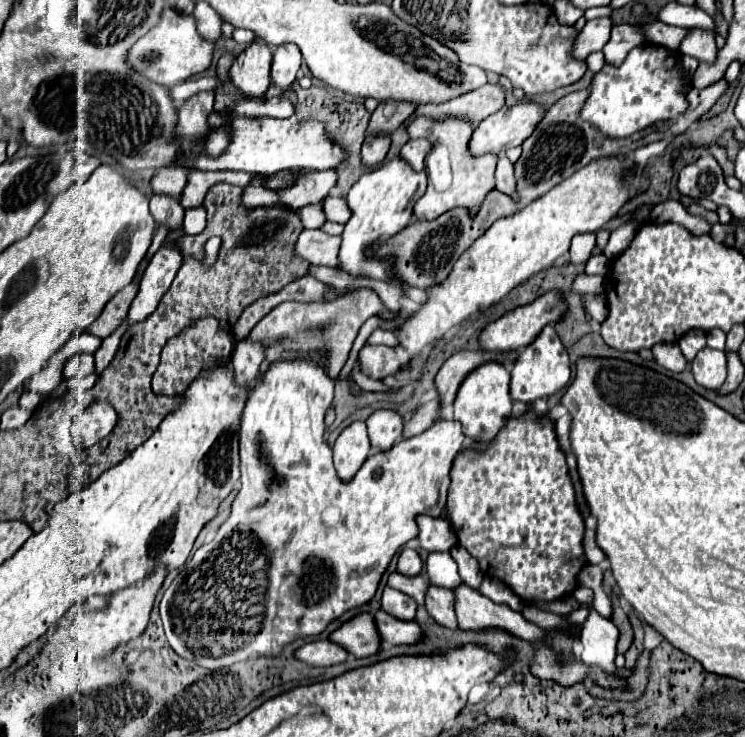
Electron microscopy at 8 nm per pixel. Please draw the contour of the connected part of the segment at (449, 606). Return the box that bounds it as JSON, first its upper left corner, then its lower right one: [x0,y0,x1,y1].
[426,586,456,630]

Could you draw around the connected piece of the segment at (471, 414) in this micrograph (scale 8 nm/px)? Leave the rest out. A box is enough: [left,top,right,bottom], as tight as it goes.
[454,362,512,442]

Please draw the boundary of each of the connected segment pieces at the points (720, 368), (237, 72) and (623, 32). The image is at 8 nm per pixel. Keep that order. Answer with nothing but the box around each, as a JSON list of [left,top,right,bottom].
[[690,348,728,390],[230,40,272,98],[604,24,646,66]]

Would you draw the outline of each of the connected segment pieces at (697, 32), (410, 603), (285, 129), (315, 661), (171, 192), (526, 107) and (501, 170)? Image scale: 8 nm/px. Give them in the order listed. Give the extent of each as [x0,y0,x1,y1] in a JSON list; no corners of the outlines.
[[678,28,718,62],[382,586,418,620],[196,114,346,176],[296,640,348,666],[152,164,190,200],[470,100,544,154],[496,156,518,200]]

